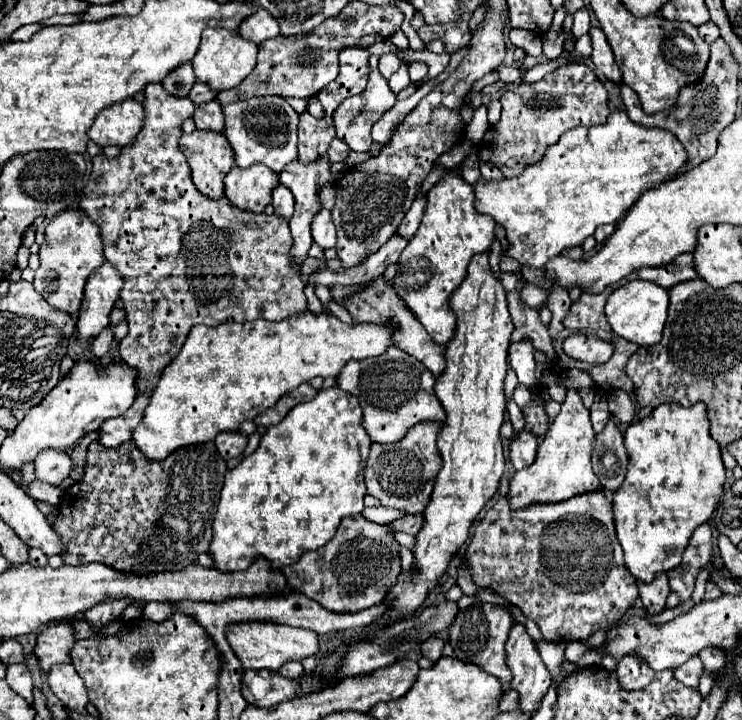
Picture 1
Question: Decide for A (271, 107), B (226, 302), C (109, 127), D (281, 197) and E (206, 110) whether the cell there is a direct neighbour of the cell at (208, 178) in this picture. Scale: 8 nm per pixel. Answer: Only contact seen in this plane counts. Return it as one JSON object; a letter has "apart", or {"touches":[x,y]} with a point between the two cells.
{"A":{"touches":[231,147]},"B":{"touches":[189,172]},"C":"apart","D":"apart","E":{"touches":[209,130]}}

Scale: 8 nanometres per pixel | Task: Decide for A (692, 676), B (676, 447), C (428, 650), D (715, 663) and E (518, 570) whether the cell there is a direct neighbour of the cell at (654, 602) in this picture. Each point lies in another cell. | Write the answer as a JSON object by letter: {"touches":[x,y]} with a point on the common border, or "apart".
{"A":"apart","B":{"touches":[652,579]},"C":"apart","D":"apart","E":{"touches":[637,587]}}

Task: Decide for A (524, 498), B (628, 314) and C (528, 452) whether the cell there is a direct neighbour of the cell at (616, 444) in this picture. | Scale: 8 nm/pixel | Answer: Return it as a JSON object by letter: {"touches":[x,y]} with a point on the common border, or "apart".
{"A":{"touches":[592,462]},"B":"apart","C":"apart"}

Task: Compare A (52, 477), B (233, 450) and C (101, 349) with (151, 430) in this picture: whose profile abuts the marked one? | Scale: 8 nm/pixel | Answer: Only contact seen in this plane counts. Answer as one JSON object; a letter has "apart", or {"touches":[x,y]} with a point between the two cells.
{"A":"apart","B":{"touches":[224,431]},"C":"apart"}

